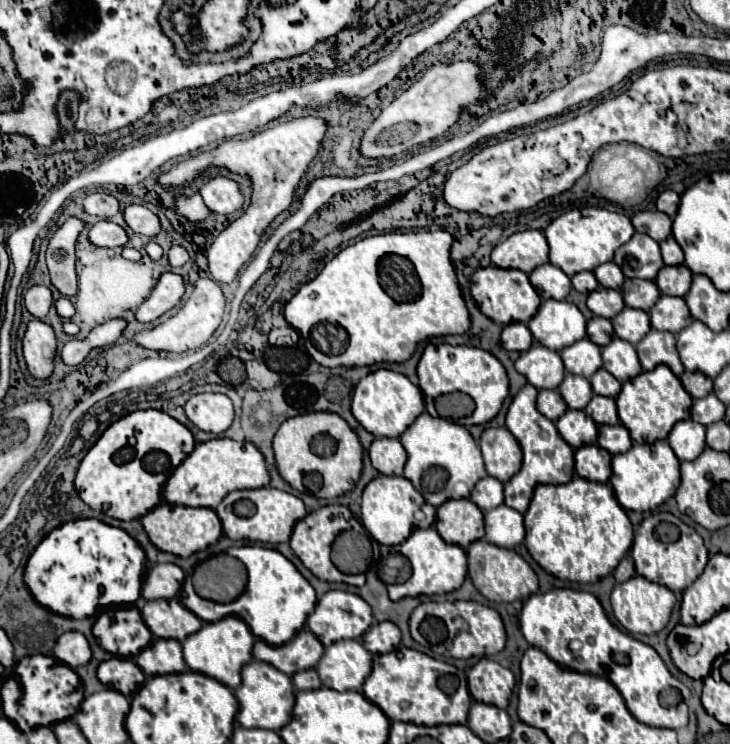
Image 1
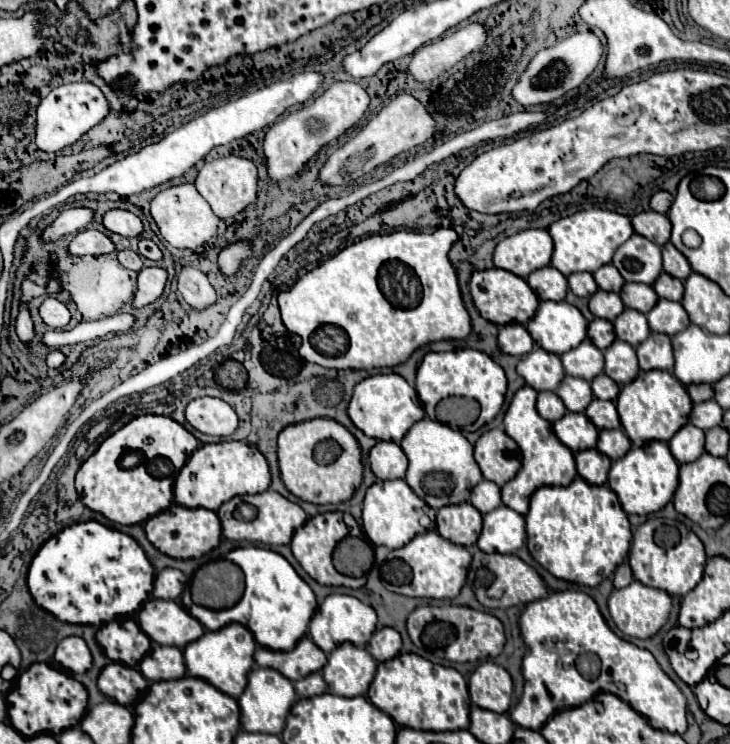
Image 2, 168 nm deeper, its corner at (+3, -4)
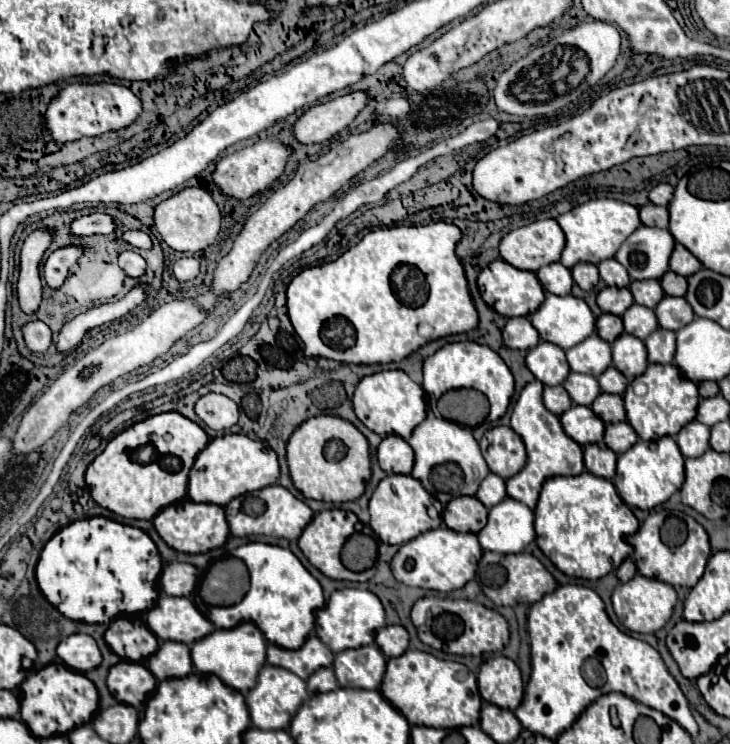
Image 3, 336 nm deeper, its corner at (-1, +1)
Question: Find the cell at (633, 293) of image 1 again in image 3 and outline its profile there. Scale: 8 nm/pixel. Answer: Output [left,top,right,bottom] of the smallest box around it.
[630,280,664,308]

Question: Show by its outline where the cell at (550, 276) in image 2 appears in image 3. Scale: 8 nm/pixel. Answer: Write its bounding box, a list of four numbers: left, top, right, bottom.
[536,262,572,296]

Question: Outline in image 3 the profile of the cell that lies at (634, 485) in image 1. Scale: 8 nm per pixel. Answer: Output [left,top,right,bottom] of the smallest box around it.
[612,436,684,510]

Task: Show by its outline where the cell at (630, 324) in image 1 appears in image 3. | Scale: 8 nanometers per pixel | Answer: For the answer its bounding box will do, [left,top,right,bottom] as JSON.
[622,304,658,340]

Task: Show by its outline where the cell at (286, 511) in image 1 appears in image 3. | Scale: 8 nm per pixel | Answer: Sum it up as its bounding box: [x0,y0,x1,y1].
[226,484,314,540]

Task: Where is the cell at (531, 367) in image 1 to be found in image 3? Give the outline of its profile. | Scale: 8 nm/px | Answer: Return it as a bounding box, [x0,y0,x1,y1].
[526,342,570,386]

